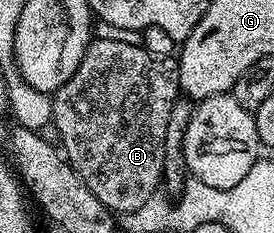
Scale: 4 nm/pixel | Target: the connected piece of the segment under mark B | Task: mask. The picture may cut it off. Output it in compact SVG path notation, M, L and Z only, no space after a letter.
M102 37L99 41L98 38L91 40L90 45L84 51L84 59L80 59L80 67L76 67L72 79L68 79L68 83L64 83L64 87L60 87L52 95L52 125L53 128L58 128L59 138L57 137L57 140L60 142L61 152L65 154L74 170L78 172L80 179L84 179L88 191L92 191L92 195L96 195L96 199L100 199L100 203L104 203L104 207L108 207L111 213L121 215L134 212L138 207L148 202L150 196L159 192L158 184L163 184L164 181L162 163L166 159L166 152L164 151L166 128L170 122L172 107L178 101L179 96L178 63L173 56L154 56L141 44L135 43L133 45L130 41L117 41L114 37Z

